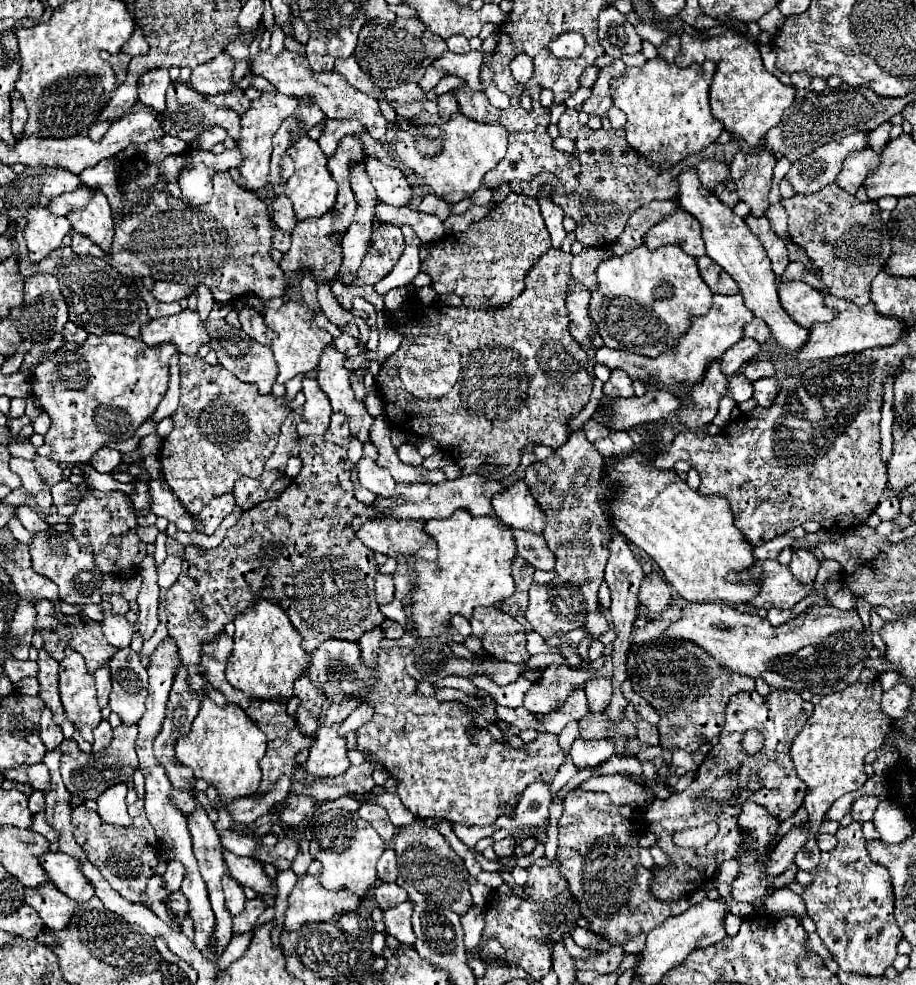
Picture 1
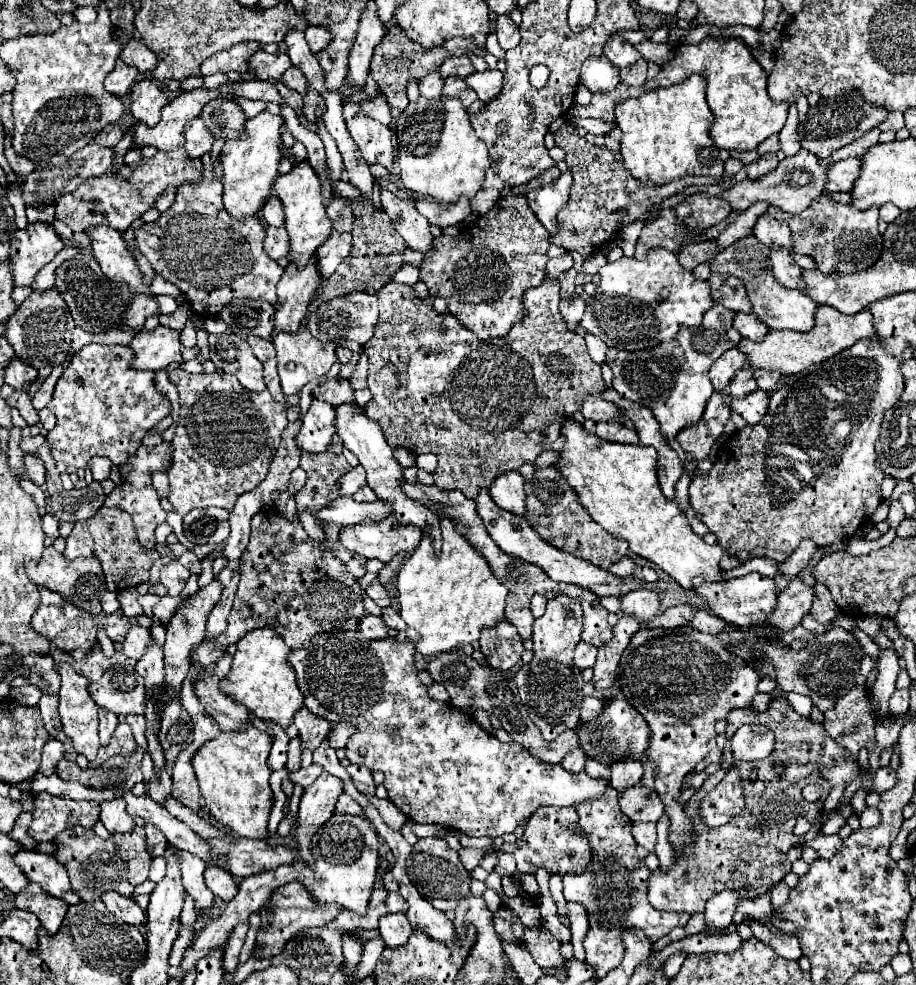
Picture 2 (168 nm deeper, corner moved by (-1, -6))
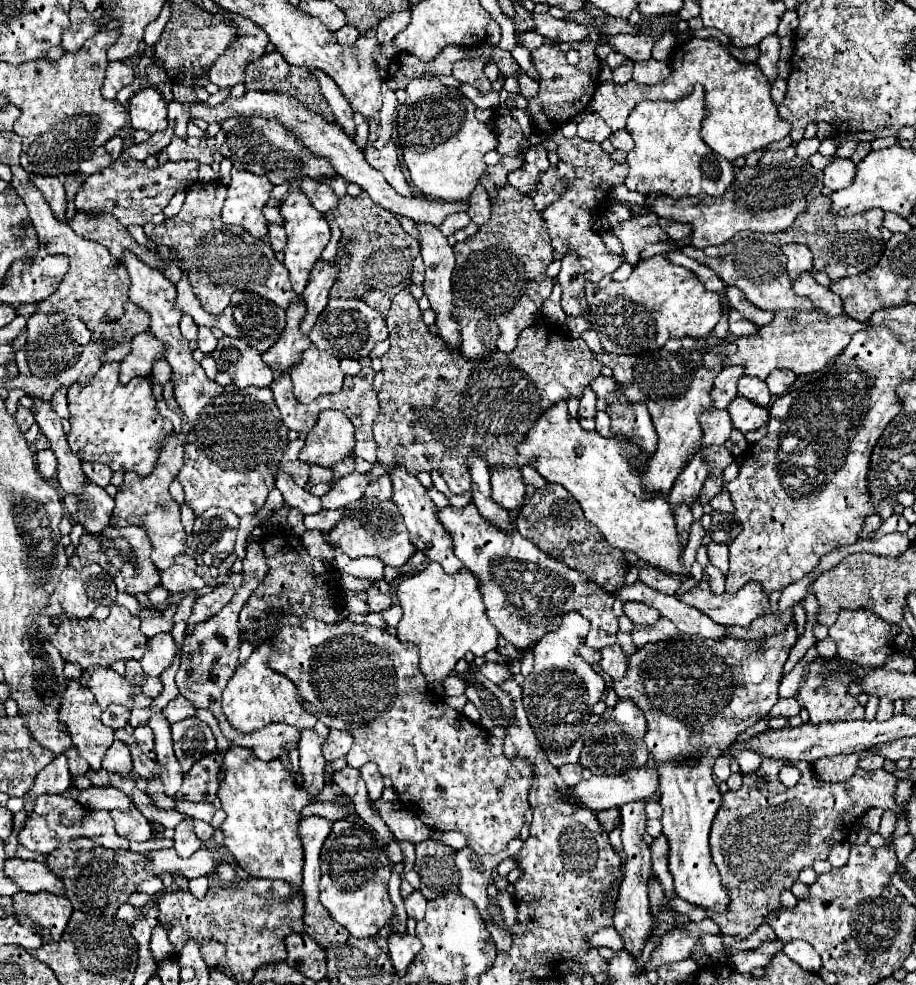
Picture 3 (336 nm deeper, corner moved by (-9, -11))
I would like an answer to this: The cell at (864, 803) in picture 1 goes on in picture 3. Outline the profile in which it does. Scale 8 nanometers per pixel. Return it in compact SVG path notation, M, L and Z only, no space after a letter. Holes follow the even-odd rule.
M884 811L878 833L880 833L884 839L888 839L888 837L890 837L890 833L894 831L894 825L896 825L896 815L894 815L892 811Z

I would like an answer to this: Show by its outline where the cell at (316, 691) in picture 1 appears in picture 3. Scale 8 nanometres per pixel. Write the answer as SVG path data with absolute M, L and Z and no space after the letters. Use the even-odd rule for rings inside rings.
M316 723L312 729L304 729L298 749L300 749L300 771L302 771L302 787L310 793L318 795L324 787L324 765L326 759L322 755L324 739L328 739L330 729L322 723Z

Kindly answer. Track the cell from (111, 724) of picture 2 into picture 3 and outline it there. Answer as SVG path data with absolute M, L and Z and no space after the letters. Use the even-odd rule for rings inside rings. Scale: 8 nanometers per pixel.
M116 737L114 743L110 745L110 749L106 751L106 757L104 757L102 767L104 767L106 771L120 771L120 775L124 775L124 773L130 775L130 769L132 769L130 747Z

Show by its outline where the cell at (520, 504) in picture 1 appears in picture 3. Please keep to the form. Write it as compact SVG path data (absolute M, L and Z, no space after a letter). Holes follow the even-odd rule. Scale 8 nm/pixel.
M490 469L492 499L508 511L520 511L526 497L526 483L518 469Z

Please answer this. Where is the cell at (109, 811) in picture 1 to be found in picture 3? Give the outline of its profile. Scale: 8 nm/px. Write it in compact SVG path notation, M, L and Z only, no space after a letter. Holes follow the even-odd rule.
M112 811L112 819L116 823L116 833L128 841L148 841L152 839L152 829L148 819L140 811L120 813Z

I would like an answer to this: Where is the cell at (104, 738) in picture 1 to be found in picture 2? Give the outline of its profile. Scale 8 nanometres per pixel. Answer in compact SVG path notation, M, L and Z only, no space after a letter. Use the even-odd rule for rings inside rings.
M122 722L122 724L118 724L118 728L116 728L116 732L114 732L114 738L112 738L112 742L108 744L108 746L102 746L100 750L98 750L98 756L96 756L96 760L94 762L90 762L90 766L92 768L98 768L102 762L106 762L108 758L112 758L112 756L128 756L128 754L132 754L134 750L138 748L138 744L136 744L136 740L134 740L134 734L132 734L132 730L130 730L130 726L126 724L126 722Z

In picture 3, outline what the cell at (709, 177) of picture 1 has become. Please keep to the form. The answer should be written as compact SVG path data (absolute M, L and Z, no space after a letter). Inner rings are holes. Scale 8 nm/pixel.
M666 217L660 219L660 227L670 235L670 239L674 241L680 241L680 239L686 239L692 235L692 225L684 225L684 223L678 223L678 221L668 221Z

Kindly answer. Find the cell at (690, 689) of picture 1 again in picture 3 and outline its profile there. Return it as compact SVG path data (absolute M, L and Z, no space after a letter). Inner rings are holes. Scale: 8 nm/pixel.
M790 621L782 633L768 635L758 641L746 639L724 639L712 641L704 637L674 635L666 641L646 643L630 655L628 669L620 681L614 681L616 695L632 699L644 713L648 721L648 731L644 743L654 757L656 769L660 773L660 805L664 807L662 815L662 833L670 845L670 873L674 877L676 895L684 901L712 909L716 913L724 911L728 905L728 895L720 883L720 875L710 857L708 835L712 819L720 807L722 795L712 775L714 761L736 741L736 735L746 731L758 721L760 715L766 715L778 701L778 685L782 679L782 667L798 639L796 623Z

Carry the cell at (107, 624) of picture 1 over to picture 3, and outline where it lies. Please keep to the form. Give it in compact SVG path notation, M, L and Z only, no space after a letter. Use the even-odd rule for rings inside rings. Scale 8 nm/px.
M160 633L148 639L148 653L144 653L144 657L140 659L144 673L152 677L160 677L160 673L170 667L174 655L176 655L176 647L170 633Z

